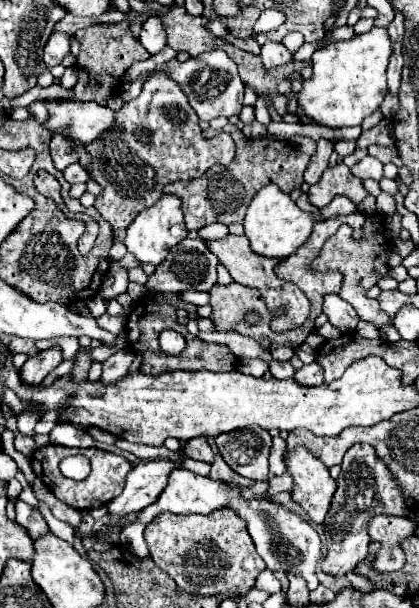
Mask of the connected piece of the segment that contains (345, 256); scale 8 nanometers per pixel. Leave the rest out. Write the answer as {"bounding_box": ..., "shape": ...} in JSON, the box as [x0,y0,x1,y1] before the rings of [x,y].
{"bounding_box":[312,219,392,329],"shape":[[[366,219],[366,225],[364,225],[364,237],[360,241],[354,241],[352,239],[352,229],[348,225],[342,225],[322,247],[320,255],[314,259],[312,267],[314,269],[320,269],[320,271],[330,271],[330,269],[338,269],[342,271],[344,275],[344,283],[342,283],[342,289],[340,289],[340,297],[344,301],[348,301],[358,317],[362,321],[368,321],[372,325],[376,325],[378,329],[384,327],[384,325],[390,325],[392,323],[392,317],[388,317],[376,299],[368,299],[366,297],[366,291],[376,285],[376,279],[378,275],[388,275],[388,251],[390,251],[390,243],[384,239],[384,229],[380,223],[374,223],[370,219]]]}

